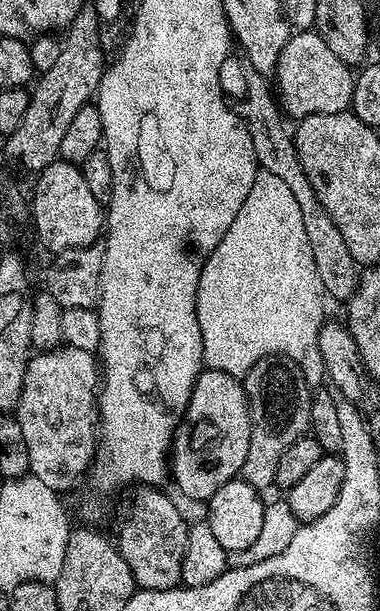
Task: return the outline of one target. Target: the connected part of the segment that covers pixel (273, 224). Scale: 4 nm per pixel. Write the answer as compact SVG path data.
M259 169L256 180L252 180L252 188L248 191L248 197L244 199L244 204L240 212L236 212L236 220L232 220L232 228L224 232L224 240L216 244L216 248L202 264L200 272L200 284L196 292L196 320L200 324L202 333L202 365L205 369L216 372L228 372L228 376L239 380L245 379L246 373L260 360L269 354L283 354L288 356L300 368L304 380L311 388L318 388L327 381L326 365L320 356L318 347L318 330L322 327L324 319L327 317L326 306L322 303L324 291L320 272L316 272L316 260L312 260L312 247L308 244L308 236L304 232L304 219L300 213L300 204L292 197L292 191L286 187L284 180L280 176L272 176L272 172Z

